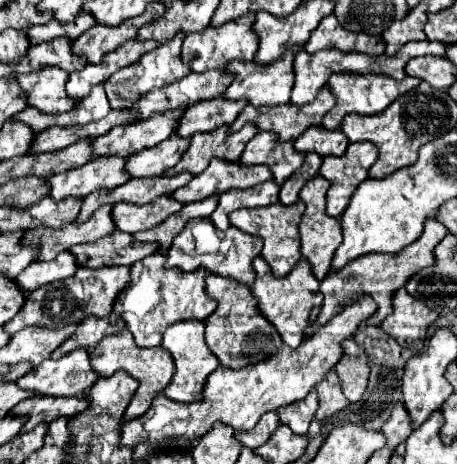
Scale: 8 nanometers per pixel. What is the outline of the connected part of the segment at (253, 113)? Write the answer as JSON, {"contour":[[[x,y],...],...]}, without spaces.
{"contour":[[[324,86],[314,102],[308,106],[302,106],[296,110],[296,106],[272,106],[264,110],[252,110],[252,106],[246,106],[234,124],[230,126],[230,132],[240,130],[244,124],[254,124],[260,132],[274,132],[278,136],[278,142],[288,142],[298,138],[306,128],[318,126],[322,122],[322,116],[334,106],[334,98]]]}

